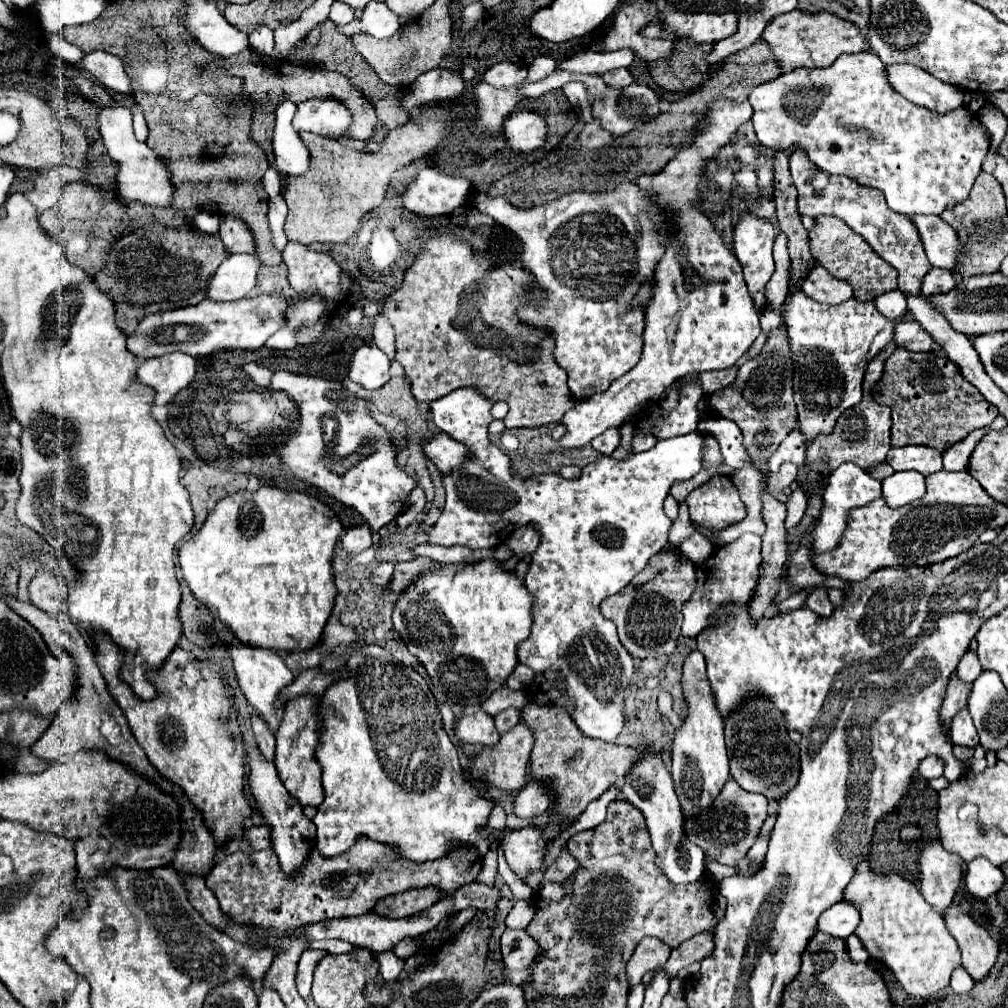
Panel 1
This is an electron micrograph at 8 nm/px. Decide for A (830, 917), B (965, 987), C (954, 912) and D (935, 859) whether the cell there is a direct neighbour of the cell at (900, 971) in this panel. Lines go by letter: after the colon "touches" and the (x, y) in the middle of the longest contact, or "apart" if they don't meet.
A: touches (859, 912)
B: touches (951, 975)
C: touches (954, 939)
D: touches (928, 902)

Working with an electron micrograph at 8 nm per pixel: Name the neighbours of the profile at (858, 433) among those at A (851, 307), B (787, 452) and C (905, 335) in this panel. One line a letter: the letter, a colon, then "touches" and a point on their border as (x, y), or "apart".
A: touches (836, 420)
B: touches (805, 455)
C: apart

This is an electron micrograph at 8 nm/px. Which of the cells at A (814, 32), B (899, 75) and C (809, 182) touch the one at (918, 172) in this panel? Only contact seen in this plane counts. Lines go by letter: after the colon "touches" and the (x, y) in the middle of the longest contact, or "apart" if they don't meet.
A: touches (827, 65)
B: touches (912, 101)
C: touches (851, 179)

